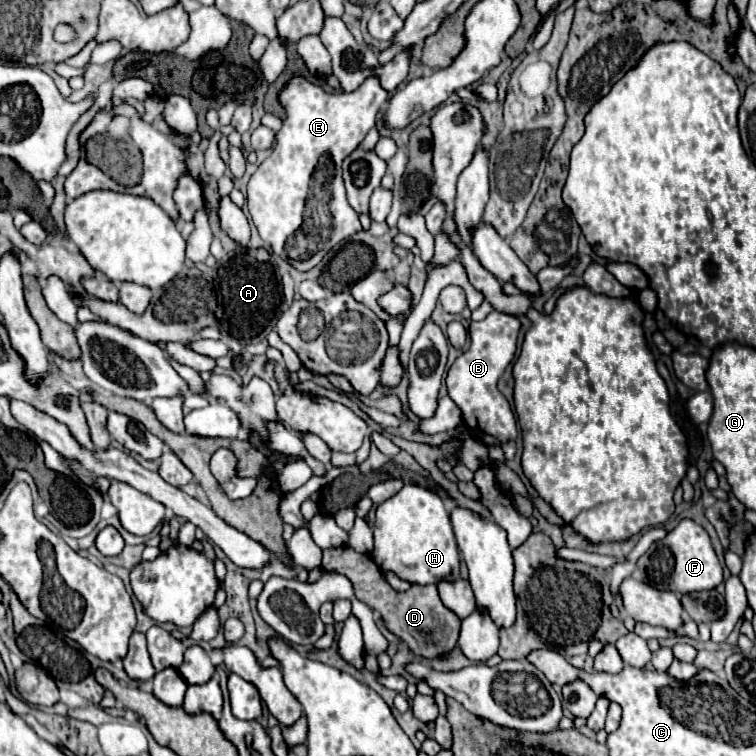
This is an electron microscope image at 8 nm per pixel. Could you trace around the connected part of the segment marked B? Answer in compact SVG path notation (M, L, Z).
M492 311L482 321L470 321L468 333L470 333L470 347L458 355L458 359L452 363L446 385L448 395L456 401L456 405L462 409L464 425L468 427L472 437L480 437L484 445L496 445L506 443L510 439L516 439L516 417L506 401L506 397L498 391L498 379L504 373L504 369L510 365L516 353L516 341L520 333L520 319L516 315Z

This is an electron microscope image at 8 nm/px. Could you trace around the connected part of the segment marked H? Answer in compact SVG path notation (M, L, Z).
M406 483L394 497L380 503L374 521L372 559L382 571L392 571L400 579L416 585L436 585L442 579L458 579L460 555L456 549L456 537L450 525L450 517L442 499L430 489Z

